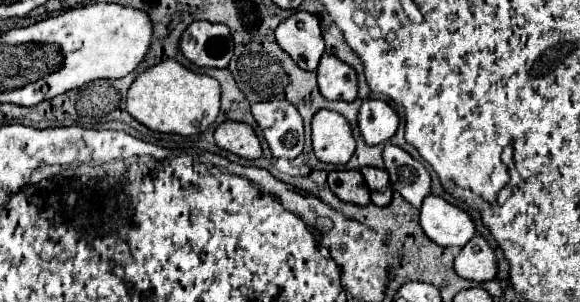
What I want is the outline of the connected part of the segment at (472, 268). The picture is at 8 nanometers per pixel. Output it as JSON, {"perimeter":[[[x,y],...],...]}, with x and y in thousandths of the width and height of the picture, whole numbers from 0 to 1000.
{"perimeter":[[[817,781],[786,848],[783,887],[790,914],[807,927],[821,927],[821,934],[852,927],[852,914],[859,907],[852,821],[841,808],[838,788]]]}

